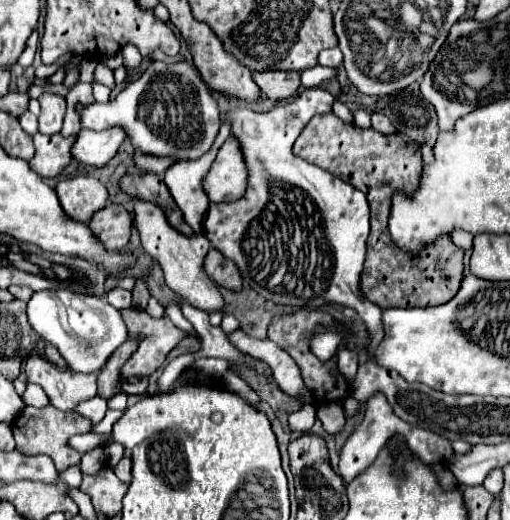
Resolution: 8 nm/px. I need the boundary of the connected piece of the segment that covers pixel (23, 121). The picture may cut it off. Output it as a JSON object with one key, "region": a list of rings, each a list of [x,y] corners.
{"region":[[[24,112],[24,114],[20,116],[20,126],[22,126],[22,130],[24,130],[28,136],[34,136],[34,132],[38,132],[38,120],[36,120],[36,116],[30,114],[30,112]]]}

